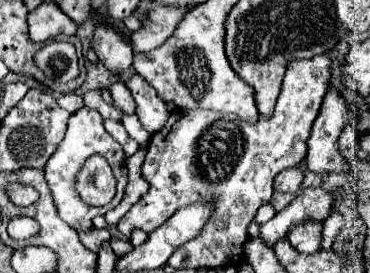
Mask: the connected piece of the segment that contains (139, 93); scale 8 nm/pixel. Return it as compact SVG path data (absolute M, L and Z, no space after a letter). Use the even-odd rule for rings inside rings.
M140 74L130 76L126 86L138 104L136 114L140 118L144 130L148 134L156 134L166 124L166 120L170 116L164 100L160 100L160 96L156 96L156 90Z

